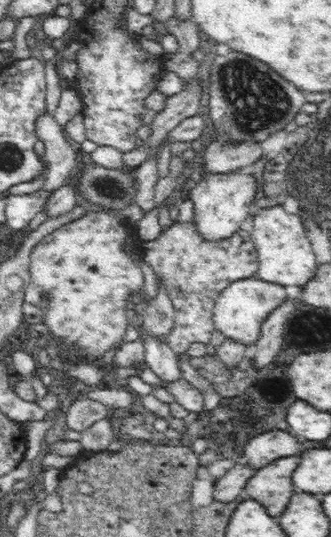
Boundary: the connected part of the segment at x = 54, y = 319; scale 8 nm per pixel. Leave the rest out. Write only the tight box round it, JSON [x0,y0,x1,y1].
[24,211,145,361]

